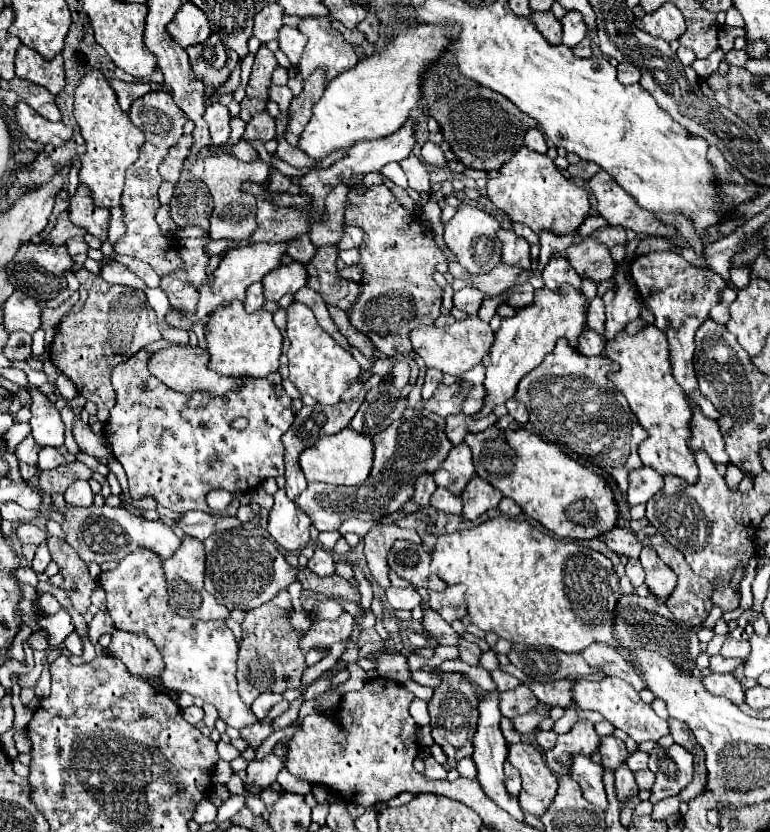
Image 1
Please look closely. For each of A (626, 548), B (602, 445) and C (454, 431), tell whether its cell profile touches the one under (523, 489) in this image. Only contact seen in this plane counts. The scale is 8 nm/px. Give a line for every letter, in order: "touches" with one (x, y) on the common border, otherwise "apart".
A: touches (609, 531)
B: touches (543, 439)
C: touches (478, 431)

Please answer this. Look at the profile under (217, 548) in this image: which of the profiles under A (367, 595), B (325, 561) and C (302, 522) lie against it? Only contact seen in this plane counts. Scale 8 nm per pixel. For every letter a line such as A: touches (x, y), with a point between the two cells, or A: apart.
A: touches (360, 596)
B: touches (316, 573)
C: touches (274, 541)

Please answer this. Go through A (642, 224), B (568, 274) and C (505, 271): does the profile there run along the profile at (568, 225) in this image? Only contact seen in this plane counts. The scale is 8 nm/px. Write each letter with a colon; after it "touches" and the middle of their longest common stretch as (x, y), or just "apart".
A: touches (589, 191)
B: apart
C: apart

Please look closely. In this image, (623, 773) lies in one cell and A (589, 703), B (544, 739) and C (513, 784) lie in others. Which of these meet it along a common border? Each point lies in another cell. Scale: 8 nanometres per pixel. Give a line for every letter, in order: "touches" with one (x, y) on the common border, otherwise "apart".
A: apart
B: apart
C: apart

